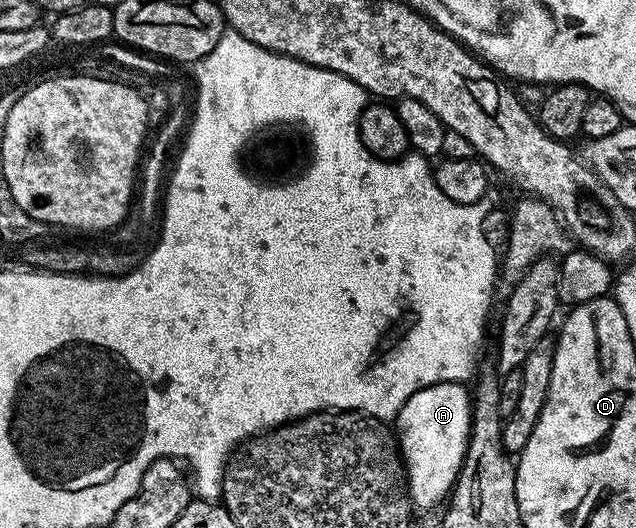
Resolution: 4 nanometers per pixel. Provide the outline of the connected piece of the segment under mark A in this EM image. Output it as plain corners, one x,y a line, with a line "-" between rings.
439,382
422,388
402,404
394,419
394,433
400,443
400,453
408,475
408,497
417,511
432,512
452,493
456,478
464,466
464,453
468,447
468,433
472,431
472,399
470,390
463,382

